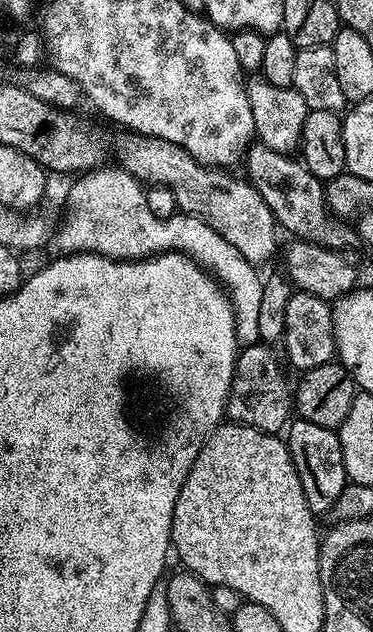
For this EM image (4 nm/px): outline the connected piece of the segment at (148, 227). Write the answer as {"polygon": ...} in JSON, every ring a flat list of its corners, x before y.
{"polygon":[[121,166,115,168,99,167,94,171,82,174,70,188,70,210,62,229,57,229,56,244,58,240,58,252,62,254,73,254,76,252,95,252,97,256,111,256,114,260,144,260,151,256,157,256,160,252,182,252,191,256,202,268,216,277,228,293,236,317,238,337,243,345,259,343,259,309,263,285,263,277,258,276,259,269,232,246,225,238,220,238,208,222,204,222,199,216,188,216,175,214,168,218,160,218,152,214,148,206,146,188,134,177,131,172]]}

